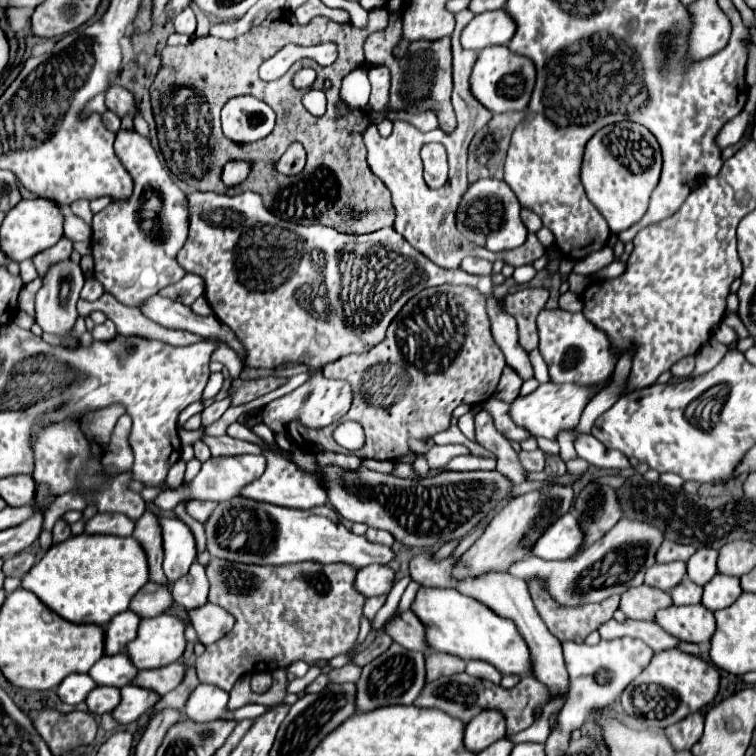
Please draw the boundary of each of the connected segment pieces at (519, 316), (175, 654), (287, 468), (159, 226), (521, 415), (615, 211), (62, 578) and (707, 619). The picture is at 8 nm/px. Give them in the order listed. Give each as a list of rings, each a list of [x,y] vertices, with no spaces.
[[[527,287],[514,294],[508,294],[500,301],[502,309],[517,320],[519,343],[527,352],[538,347],[536,317],[544,309],[548,295],[550,293],[544,287]]]
[[[162,613],[140,621],[138,635],[128,643],[126,655],[136,663],[136,669],[156,669],[180,659],[184,649],[184,623]]]
[[[274,451],[266,453],[266,459],[268,459],[266,473],[258,481],[254,481],[252,485],[246,485],[246,489],[240,493],[242,497],[248,497],[252,501],[282,505],[282,507],[294,507],[294,509],[310,509],[314,505],[326,505],[328,503],[326,491],[324,491],[324,487],[316,475],[300,471],[294,463],[290,463],[282,455],[274,455]]]
[[[120,129],[114,143],[116,155],[128,169],[128,173],[134,179],[134,195],[130,201],[124,203],[110,203],[92,219],[92,251],[94,251],[94,277],[102,283],[104,291],[116,297],[124,305],[138,307],[144,299],[150,295],[156,295],[162,287],[180,281],[186,275],[186,269],[182,269],[176,263],[176,253],[184,245],[188,237],[188,201],[186,195],[180,191],[180,187],[170,179],[170,173],[164,165],[164,161],[158,157],[158,153],[152,149],[150,141],[142,137],[136,131],[124,131]]]
[[[612,377],[608,381],[604,381],[604,385],[592,385],[588,389],[584,389],[584,385],[572,385],[572,383],[564,383],[564,385],[556,385],[556,383],[544,383],[540,385],[534,393],[530,393],[528,397],[518,397],[512,403],[512,419],[526,427],[534,437],[546,437],[546,439],[556,439],[556,435],[560,431],[568,431],[572,427],[578,425],[580,415],[584,411],[584,407],[588,405],[588,401],[598,395],[604,387],[608,387],[612,383]]]
[[[624,121],[606,125],[596,131],[586,143],[584,159],[580,167],[580,179],[588,199],[606,217],[610,229],[620,233],[642,219],[648,209],[648,199],[660,179],[662,153],[654,135],[638,123]]]
[[[84,533],[52,545],[22,579],[22,587],[32,591],[62,619],[100,627],[108,625],[114,615],[126,611],[130,599],[144,583],[148,583],[148,561],[144,549],[134,537]]]
[[[670,605],[668,609],[660,609],[654,621],[670,635],[678,637],[680,641],[690,643],[706,643],[714,635],[716,621],[714,613],[704,609],[704,605]]]

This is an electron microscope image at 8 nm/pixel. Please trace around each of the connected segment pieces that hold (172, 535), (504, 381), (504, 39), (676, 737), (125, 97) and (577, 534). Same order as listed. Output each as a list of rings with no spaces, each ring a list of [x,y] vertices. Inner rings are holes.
[[[160,517],[160,529],[164,545],[164,573],[172,583],[188,573],[196,557],[196,543],[192,531],[176,517]]]
[[[506,367],[504,373],[502,373],[502,379],[498,383],[498,389],[496,389],[494,397],[512,403],[516,399],[516,395],[520,395],[520,387],[522,387],[522,379],[510,367]]]
[[[504,9],[488,11],[476,15],[464,27],[460,43],[464,49],[472,49],[472,51],[492,45],[508,45],[514,31],[516,31],[516,23]]]
[[[702,711],[690,713],[684,721],[678,721],[676,725],[670,725],[666,729],[666,737],[670,739],[674,749],[690,749],[702,735],[704,729],[704,715]]]
[[[110,85],[110,89],[106,89],[104,97],[106,97],[106,107],[120,117],[138,113],[132,93],[128,89],[124,89],[122,85]]]
[[[566,513],[562,519],[556,519],[536,541],[532,553],[540,559],[570,559],[584,543],[584,533],[572,513]]]

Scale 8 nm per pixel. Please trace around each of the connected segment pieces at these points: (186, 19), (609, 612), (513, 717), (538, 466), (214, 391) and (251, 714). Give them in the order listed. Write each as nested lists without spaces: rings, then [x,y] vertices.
[[[190,7],[180,11],[174,17],[174,29],[176,29],[176,33],[182,33],[182,35],[194,35],[194,31],[196,31],[196,17],[194,17],[194,11]]]
[[[528,581],[526,585],[530,589],[532,601],[542,621],[546,623],[550,633],[556,635],[560,641],[582,643],[588,633],[596,631],[602,623],[612,619],[620,601],[620,595],[616,595],[600,603],[590,603],[580,607],[560,607],[550,599],[548,589],[544,589],[540,581]]]
[[[458,673],[452,677],[440,677],[436,681],[426,683],[420,697],[416,697],[414,705],[416,707],[436,707],[436,709],[448,713],[450,717],[460,719],[462,723],[472,721],[484,709],[496,709],[506,717],[508,735],[512,735],[512,733],[520,733],[520,731],[528,729],[534,723],[534,709],[538,705],[546,705],[546,701],[548,701],[548,689],[530,675],[522,677],[522,681],[516,687],[504,689],[490,681],[470,677],[468,673]]]
[[[540,449],[536,451],[518,451],[518,461],[526,471],[542,471],[544,469],[544,455]]]
[[[221,372],[211,373],[206,389],[204,389],[204,399],[214,399],[214,397],[218,395],[218,391],[220,391],[220,387],[222,387],[220,381],[222,381]]]
[[[200,683],[188,697],[184,705],[184,715],[188,719],[198,723],[216,721],[217,719],[235,720],[254,719],[264,714],[269,706],[260,704],[248,704],[244,707],[228,710],[229,694],[220,687]]]

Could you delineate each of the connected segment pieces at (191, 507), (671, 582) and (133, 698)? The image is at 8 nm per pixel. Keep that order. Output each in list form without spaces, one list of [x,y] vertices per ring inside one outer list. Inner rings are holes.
[[[188,501],[186,511],[200,523],[206,523],[208,517],[212,515],[212,509],[216,509],[216,505],[218,505],[216,501]]]
[[[674,561],[674,563],[654,563],[652,569],[648,569],[644,583],[662,591],[670,591],[672,587],[676,587],[682,577],[686,575],[686,563],[684,561]]]
[[[124,685],[120,689],[120,703],[118,707],[112,711],[114,721],[118,721],[122,727],[138,721],[138,717],[152,705],[156,705],[160,701],[160,697],[156,697],[154,691],[148,693],[148,689],[140,689],[136,685]]]

